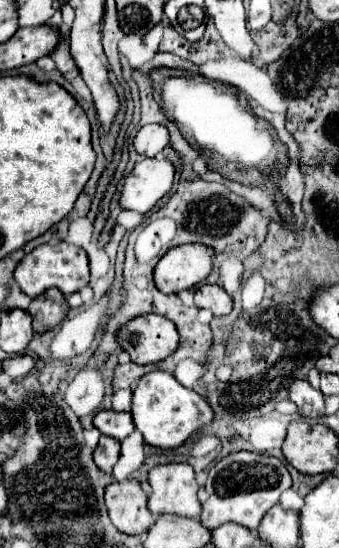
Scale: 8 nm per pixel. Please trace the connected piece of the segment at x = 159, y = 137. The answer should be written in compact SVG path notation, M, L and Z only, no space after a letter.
M161 124L143 126L135 138L135 150L147 158L157 156L167 144L169 144L169 132Z

